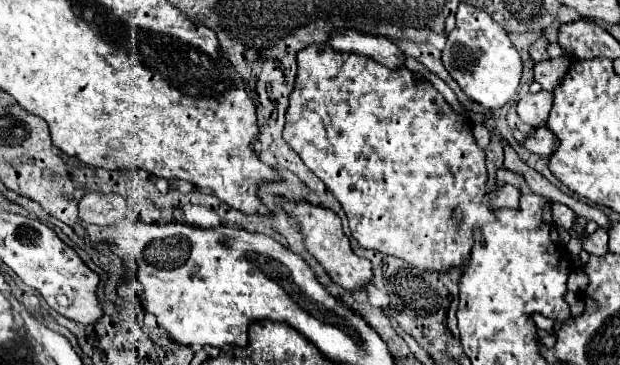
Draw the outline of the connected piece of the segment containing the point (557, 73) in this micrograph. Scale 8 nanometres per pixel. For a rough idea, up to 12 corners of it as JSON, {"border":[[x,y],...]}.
{"border":[[573,57],[535,63],[535,81],[553,91],[565,77]]}

